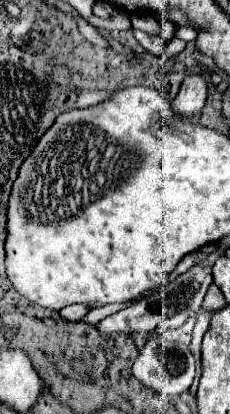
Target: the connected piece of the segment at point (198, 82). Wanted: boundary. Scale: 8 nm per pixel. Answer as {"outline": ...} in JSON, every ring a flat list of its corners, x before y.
{"outline":[[190,74,184,78,184,82,180,86,180,92,178,92,176,100,172,102,172,110,174,110,174,114,192,116,204,108,206,98,208,98,206,78,200,74]]}

